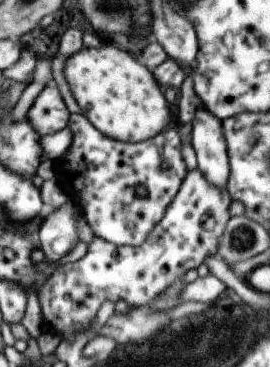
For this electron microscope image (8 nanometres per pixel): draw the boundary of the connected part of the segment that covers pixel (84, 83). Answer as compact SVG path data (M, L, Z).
M104 41L98 48L81 47L65 60L63 74L81 114L107 138L128 143L145 142L171 122L169 103L151 70L134 54L119 50L113 43Z

